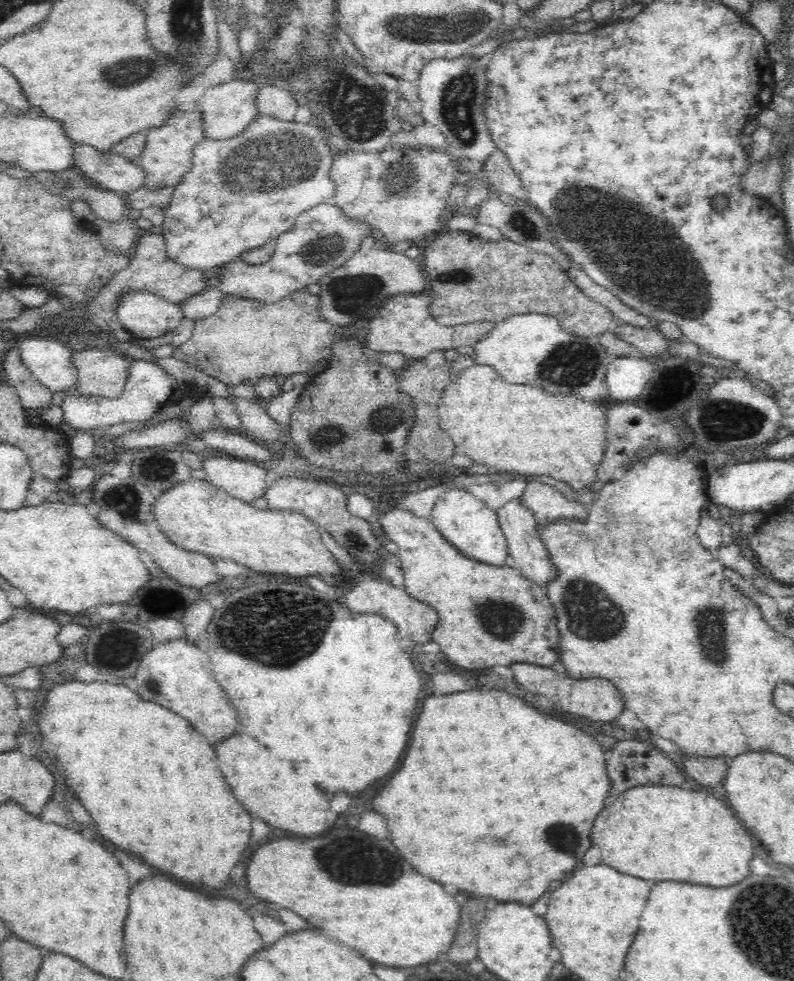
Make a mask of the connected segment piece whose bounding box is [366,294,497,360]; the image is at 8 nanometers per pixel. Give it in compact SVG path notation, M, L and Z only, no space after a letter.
M402 294L388 300L382 308L378 308L378 314L374 320L369 321L369 335L366 336L367 347L376 353L401 353L407 360L421 359L429 356L433 351L448 351L463 346L474 346L482 338L496 328L497 323L478 321L461 324L458 326L446 326L438 323L434 315L430 313L432 298L426 294Z

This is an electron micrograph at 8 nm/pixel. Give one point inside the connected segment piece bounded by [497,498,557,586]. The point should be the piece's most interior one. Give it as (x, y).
(518, 523)

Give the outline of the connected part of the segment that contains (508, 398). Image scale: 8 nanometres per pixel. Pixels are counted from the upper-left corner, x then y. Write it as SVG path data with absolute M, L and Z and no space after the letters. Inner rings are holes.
M472 366L452 377L437 406L439 425L455 444L455 452L466 454L473 462L489 466L494 475L506 472L518 474L548 474L567 482L579 494L587 492L588 484L596 482L597 468L606 448L606 408L601 402L585 401L566 394L550 394L530 384L508 384L490 366Z

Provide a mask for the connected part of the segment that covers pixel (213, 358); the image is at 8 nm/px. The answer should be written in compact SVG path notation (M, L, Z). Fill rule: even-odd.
M305 290L292 292L290 296L274 304L266 304L260 300L250 300L240 296L223 295L218 312L195 321L190 339L175 348L172 357L186 362L189 366L195 366L198 370L232 388L246 382L255 385L261 376L270 376L274 379L274 376L278 374L290 377L299 372L311 371L320 359L326 361L331 357L332 346L335 342L334 336L338 332L338 325L328 323L321 317L318 306L318 295Z

